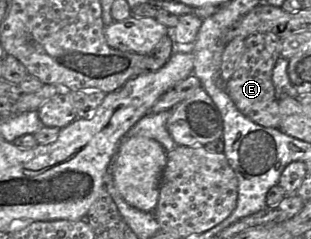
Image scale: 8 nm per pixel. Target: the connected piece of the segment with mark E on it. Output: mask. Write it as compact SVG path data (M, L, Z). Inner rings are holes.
M254 33L244 39L241 58L224 89L237 109L254 123L263 127L278 128L280 112L278 95L272 82L273 68L279 59L281 40L275 34Z

